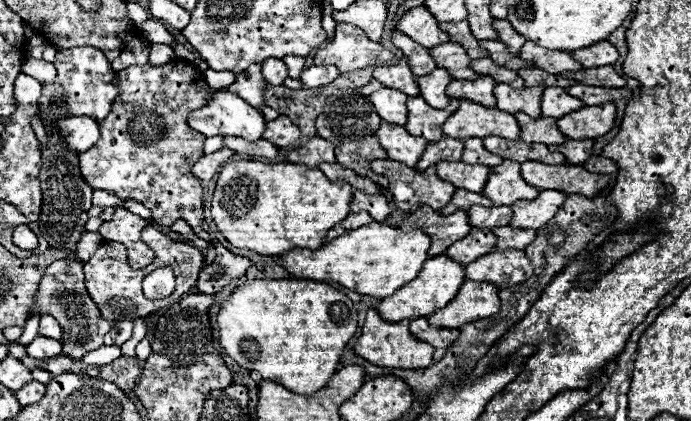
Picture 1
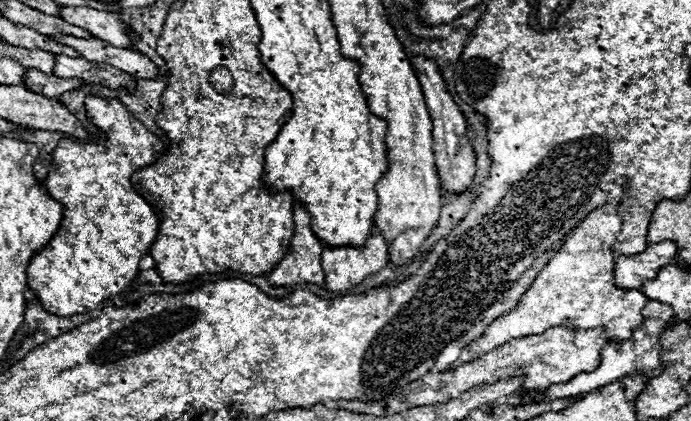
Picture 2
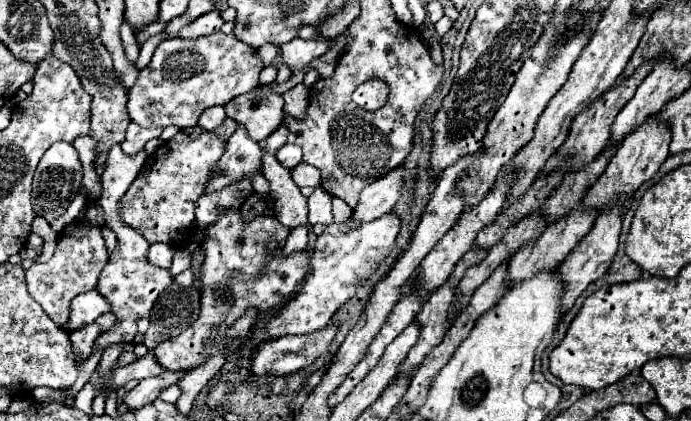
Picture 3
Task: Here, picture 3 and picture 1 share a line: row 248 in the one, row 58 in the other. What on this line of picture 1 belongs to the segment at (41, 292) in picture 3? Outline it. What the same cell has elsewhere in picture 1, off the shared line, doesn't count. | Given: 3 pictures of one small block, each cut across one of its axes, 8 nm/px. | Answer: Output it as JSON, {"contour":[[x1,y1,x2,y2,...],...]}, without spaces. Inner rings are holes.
{"contour":[[57,48,54,66,58,70,58,76,52,86,42,84,38,114,44,116,44,120,52,120,52,112,40,112,40,104,60,104,70,112,70,116,90,116,94,120,104,120,104,116,108,116,112,110,116,96,120,96,120,88,114,84,114,70,110,68,104,52,98,48]]}

